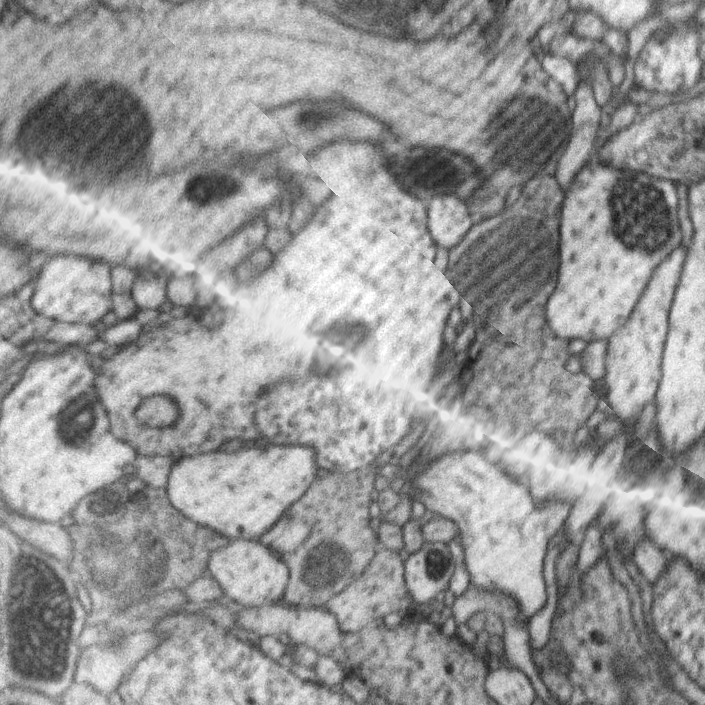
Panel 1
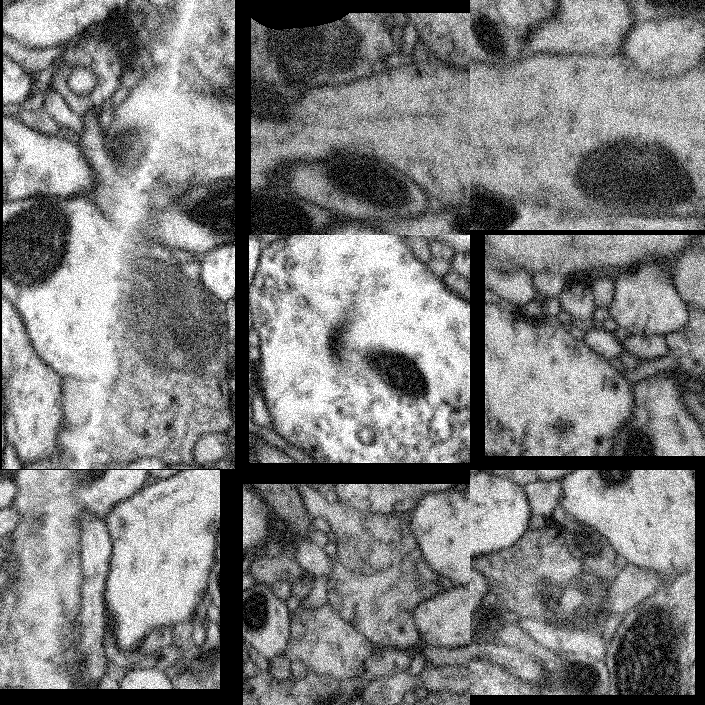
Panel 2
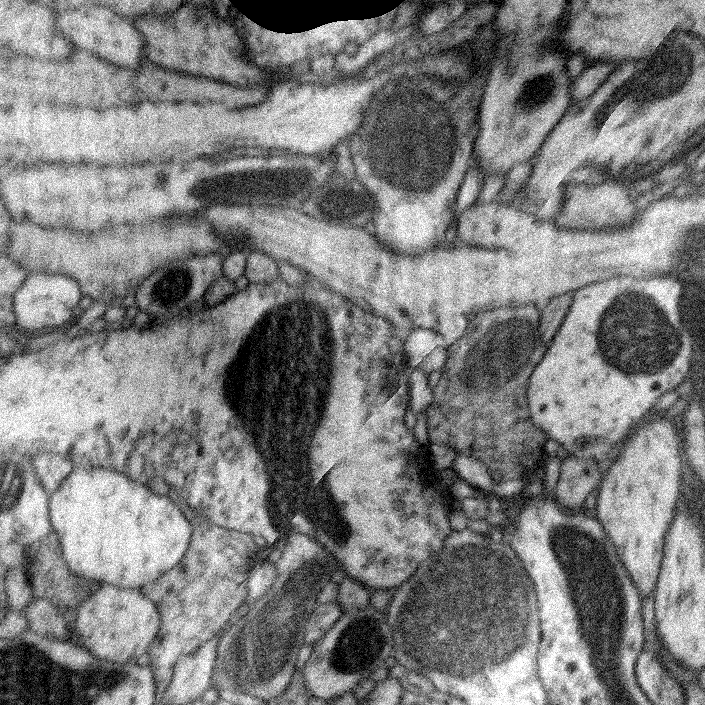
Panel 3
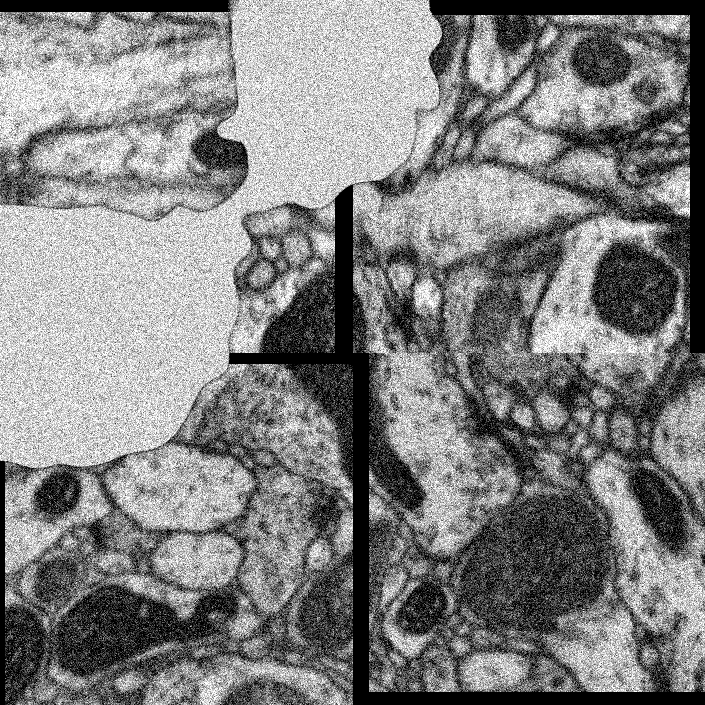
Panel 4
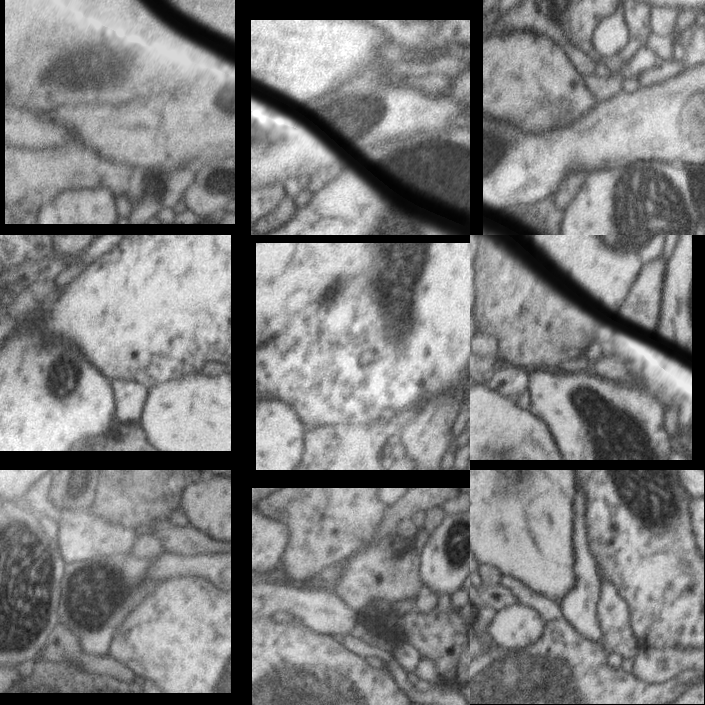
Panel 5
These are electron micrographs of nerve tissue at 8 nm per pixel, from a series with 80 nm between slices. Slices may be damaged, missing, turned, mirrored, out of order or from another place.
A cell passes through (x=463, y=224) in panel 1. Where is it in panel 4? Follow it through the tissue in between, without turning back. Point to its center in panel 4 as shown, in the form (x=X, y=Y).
(x=428, y=298)

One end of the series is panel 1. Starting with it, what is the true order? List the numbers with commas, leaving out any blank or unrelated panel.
1, 2, 5, 3, 4

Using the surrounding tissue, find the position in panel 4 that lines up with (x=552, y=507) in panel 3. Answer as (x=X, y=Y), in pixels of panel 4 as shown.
(x=607, y=446)

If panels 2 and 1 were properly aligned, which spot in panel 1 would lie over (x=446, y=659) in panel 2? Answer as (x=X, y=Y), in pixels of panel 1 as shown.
(x=250, y=618)

